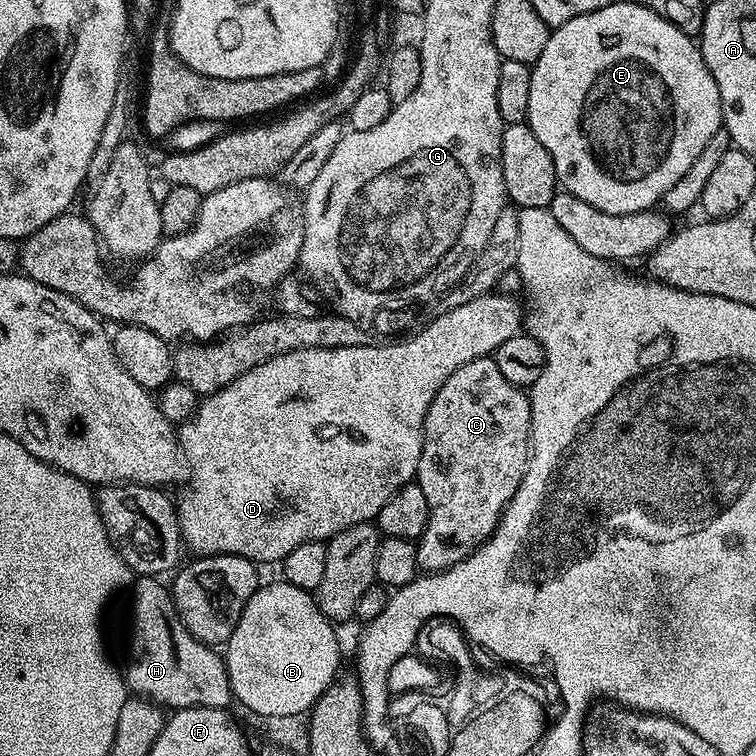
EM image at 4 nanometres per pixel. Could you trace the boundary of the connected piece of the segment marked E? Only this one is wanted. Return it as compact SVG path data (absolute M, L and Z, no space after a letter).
M613 2L610 6L602 6L602 10L594 10L590 14L578 14L578 18L570 18L562 26L551 29L546 42L546 50L531 65L530 78L530 110L526 121L528 128L534 130L534 138L550 150L550 158L554 158L554 170L559 187L563 191L574 194L574 198L582 198L582 202L590 202L598 210L606 210L606 214L630 214L631 212L647 212L659 205L664 199L666 190L674 186L694 166L694 158L702 154L706 142L714 138L714 134L722 127L720 115L720 95L718 86L702 58L697 41L686 35L678 26L674 26L665 18L638 6L634 2L620 4Z

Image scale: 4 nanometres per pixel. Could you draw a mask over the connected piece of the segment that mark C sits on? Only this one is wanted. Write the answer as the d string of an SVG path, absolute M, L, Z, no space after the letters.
M479 356L474 358L474 362L466 362L466 366L458 366L458 370L454 370L454 374L450 374L450 378L446 378L446 382L442 382L442 390L438 390L438 394L434 394L434 402L430 402L430 410L426 410L426 418L424 419L424 445L422 446L422 454L418 458L418 470L416 471L415 483L422 486L422 494L426 494L426 506L430 506L430 518L426 522L426 530L415 541L416 553L418 554L418 569L421 573L431 574L433 572L444 572L450 566L454 566L458 562L462 562L473 552L477 546L484 543L492 536L492 531L496 529L496 523L500 520L504 507L510 502L510 498L514 498L514 494L518 490L518 486L524 477L524 471L528 468L528 453L530 451L530 441L532 439L532 415L530 414L530 402L528 401L529 393L522 388L515 388L510 382L506 382L506 378L502 378L502 370L498 370L495 359L492 356Z

